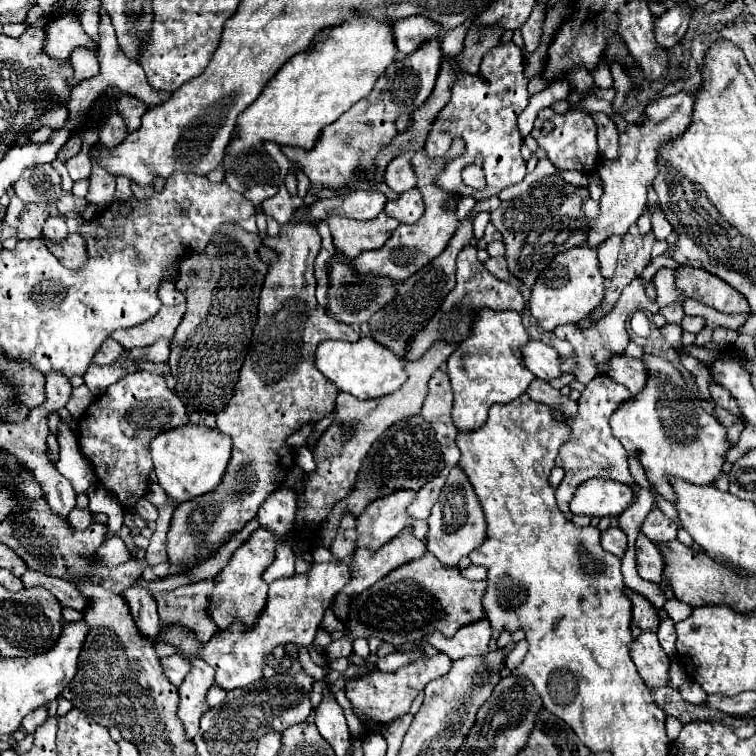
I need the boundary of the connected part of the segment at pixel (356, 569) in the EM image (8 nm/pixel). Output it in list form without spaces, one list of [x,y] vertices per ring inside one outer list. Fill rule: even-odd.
[[[411,527],[403,529],[403,533],[399,533],[393,541],[389,541],[387,545],[383,545],[383,549],[369,551],[369,549],[361,549],[361,547],[359,547],[359,549],[355,551],[353,563],[351,563],[351,581],[349,581],[349,585],[335,597],[335,607],[333,607],[335,615],[341,617],[341,619],[347,617],[347,609],[349,609],[351,597],[355,597],[357,593],[365,591],[365,589],[371,587],[373,583],[377,583],[379,579],[383,579],[387,573],[391,573],[393,569],[397,569],[397,567],[401,567],[401,565],[405,565],[405,563],[411,563],[411,561],[423,557],[425,551],[427,551],[425,541],[417,539],[417,537],[413,535],[413,529],[411,529]]]

